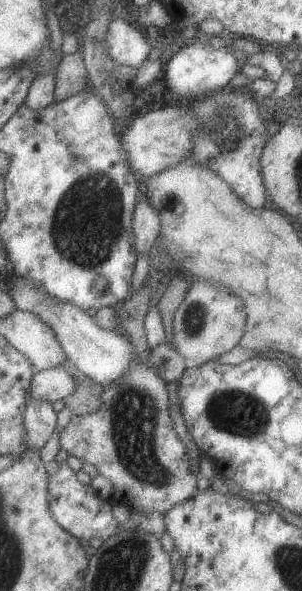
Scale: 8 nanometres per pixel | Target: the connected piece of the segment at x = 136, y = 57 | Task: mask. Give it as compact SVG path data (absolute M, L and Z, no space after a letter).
M114 18L105 35L107 51L120 67L137 68L153 58L154 42L146 36L124 19Z

